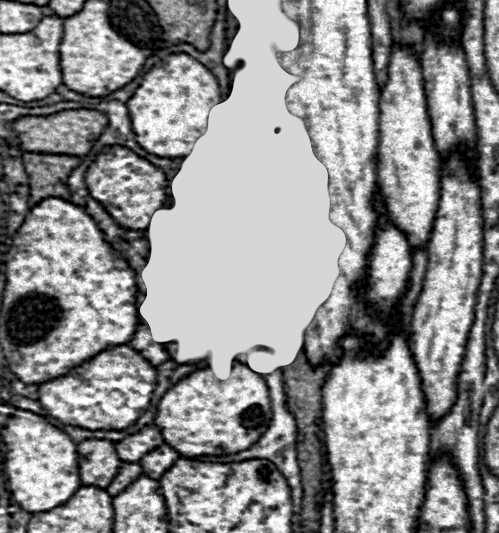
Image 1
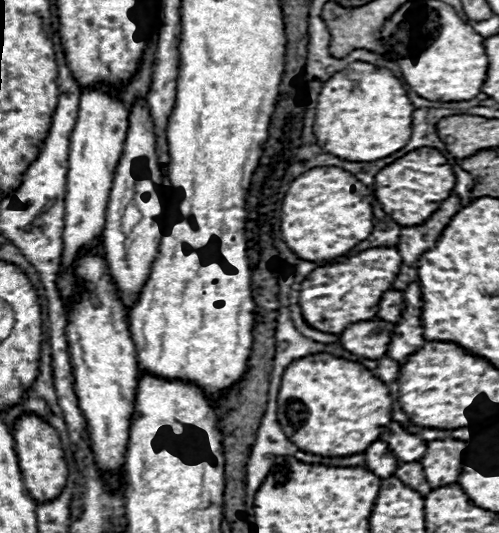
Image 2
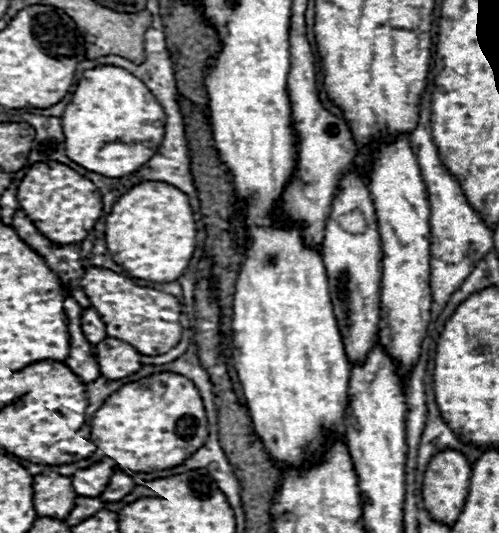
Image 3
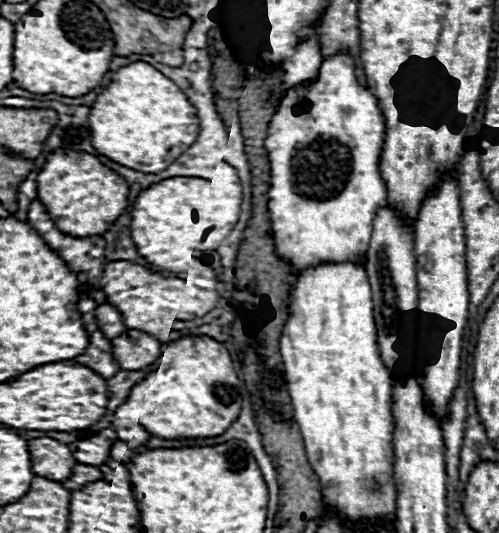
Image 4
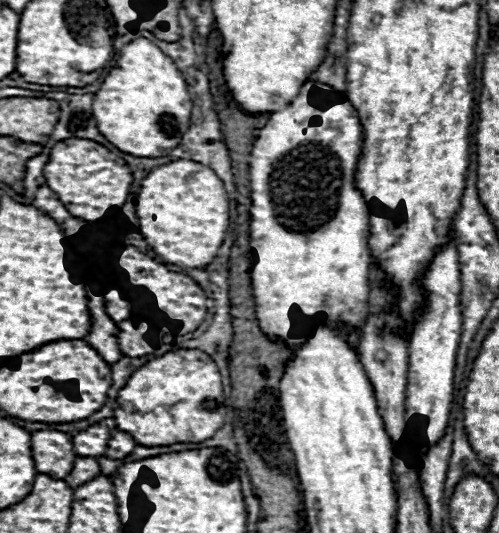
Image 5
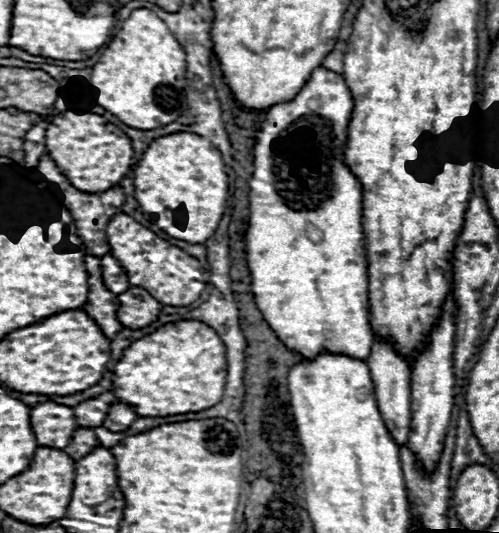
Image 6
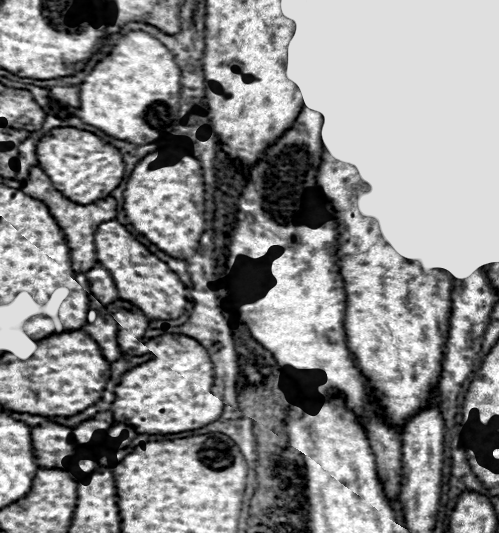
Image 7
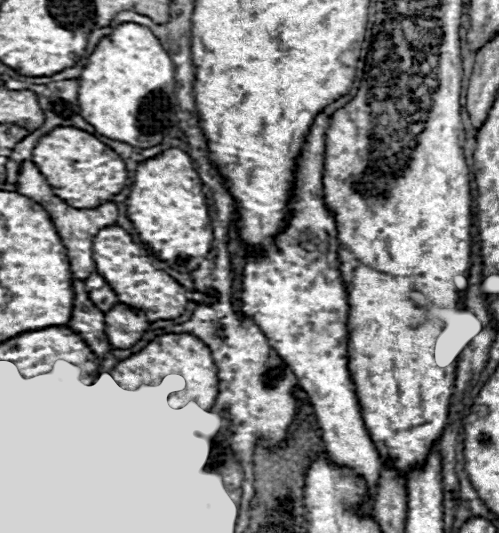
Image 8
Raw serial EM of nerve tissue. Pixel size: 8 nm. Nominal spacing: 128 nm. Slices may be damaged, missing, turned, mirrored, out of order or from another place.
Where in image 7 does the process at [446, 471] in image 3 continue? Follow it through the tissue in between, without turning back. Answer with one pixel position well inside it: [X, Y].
[473, 521]

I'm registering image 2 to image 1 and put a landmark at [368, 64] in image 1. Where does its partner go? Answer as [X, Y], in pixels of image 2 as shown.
[171, 74]

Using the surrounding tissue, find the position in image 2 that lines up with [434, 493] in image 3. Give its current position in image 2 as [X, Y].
[56, 480]

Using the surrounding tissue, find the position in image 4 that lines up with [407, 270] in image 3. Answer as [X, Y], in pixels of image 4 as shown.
[443, 255]

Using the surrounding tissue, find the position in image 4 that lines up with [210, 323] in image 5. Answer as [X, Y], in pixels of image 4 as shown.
[217, 304]

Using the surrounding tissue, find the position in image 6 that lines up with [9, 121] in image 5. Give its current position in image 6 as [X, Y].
[13, 97]

